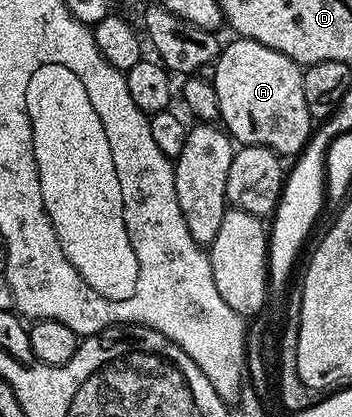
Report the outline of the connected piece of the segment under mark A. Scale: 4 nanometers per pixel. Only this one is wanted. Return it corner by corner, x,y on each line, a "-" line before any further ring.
236,37
229,45
225,44
221,48
220,56
214,62
215,69
216,74
211,74
210,80
218,91
220,121
233,142
240,145
261,145
281,155
303,153
304,146
314,132
314,119
306,107
306,95
302,91
304,69
301,66
282,55
282,51
274,51
245,37

